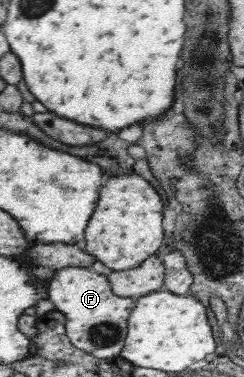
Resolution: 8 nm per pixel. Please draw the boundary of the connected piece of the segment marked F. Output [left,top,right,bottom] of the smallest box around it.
[48,268,136,359]

